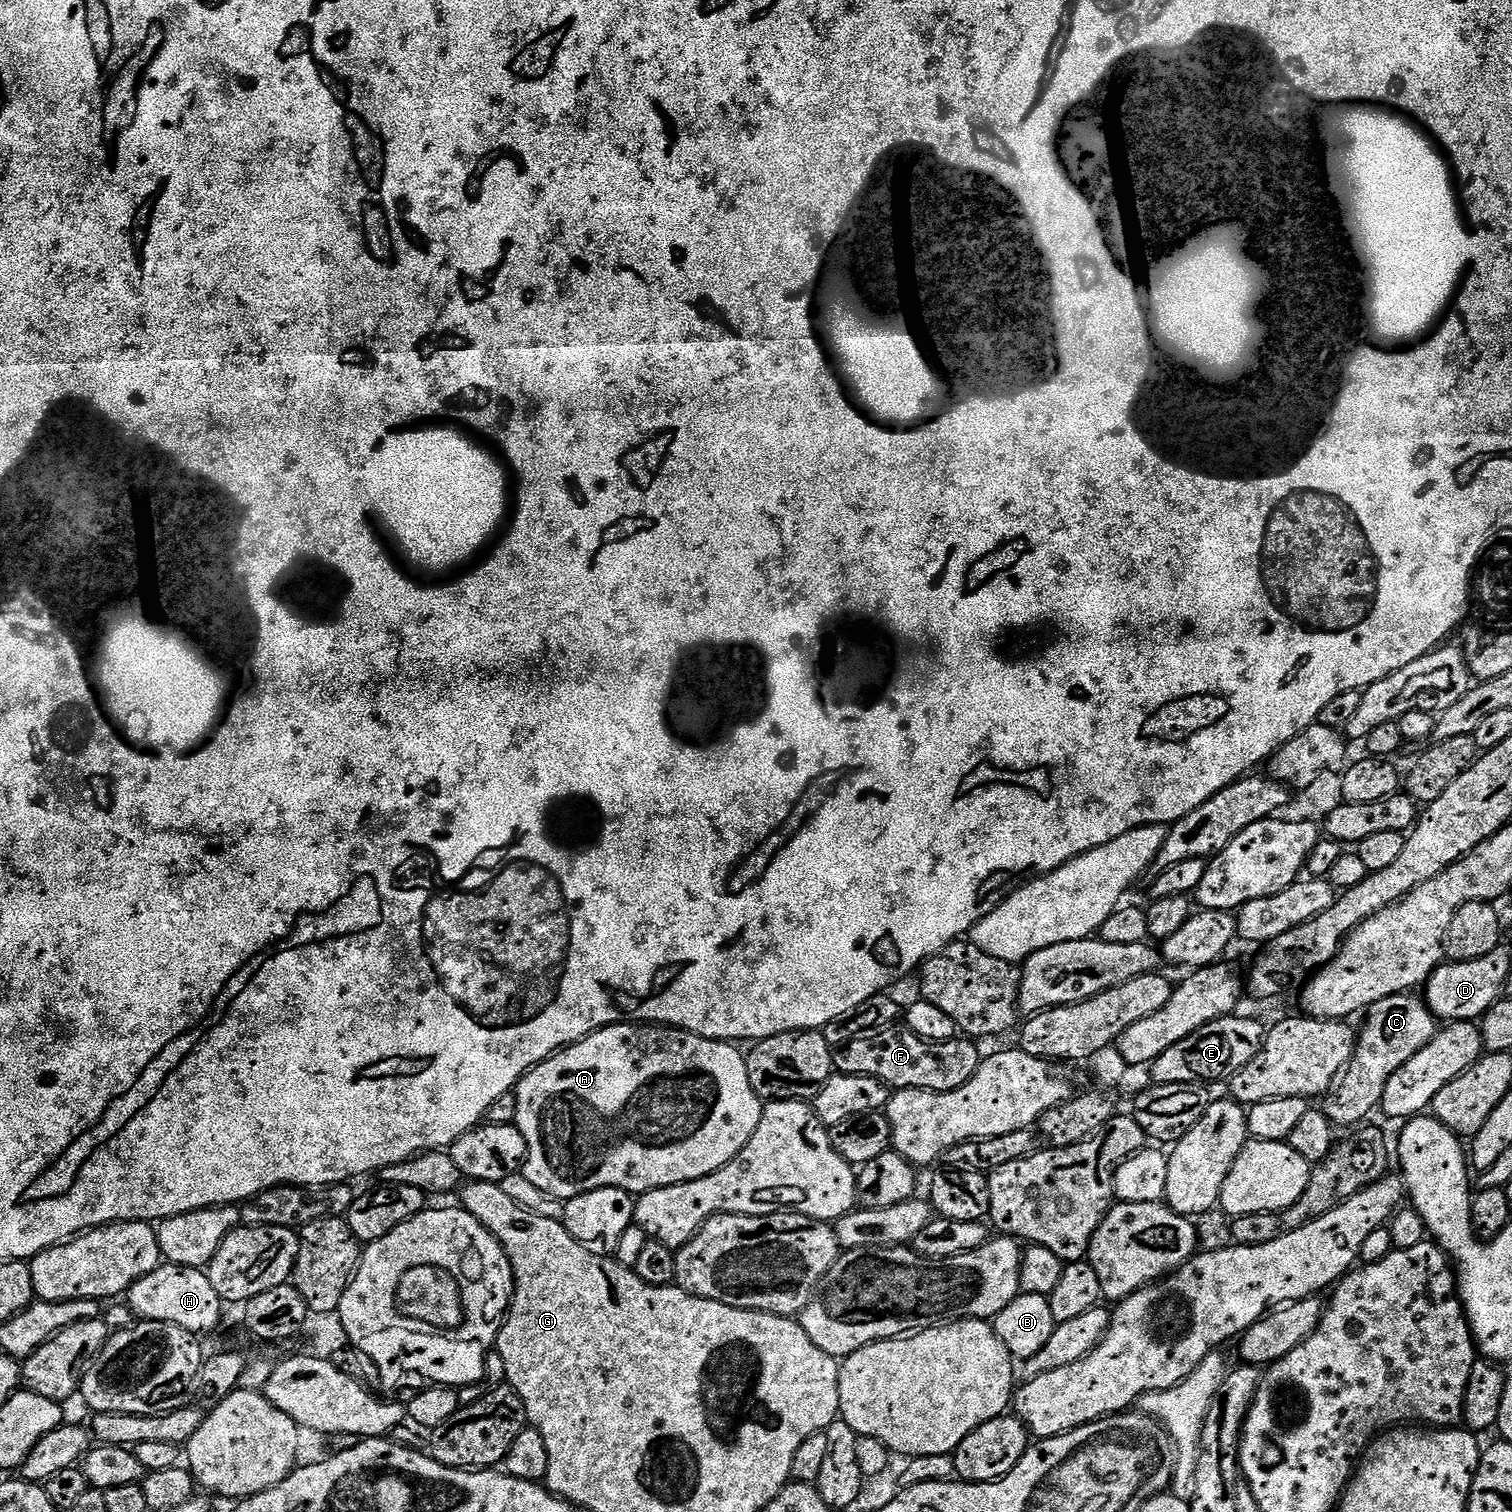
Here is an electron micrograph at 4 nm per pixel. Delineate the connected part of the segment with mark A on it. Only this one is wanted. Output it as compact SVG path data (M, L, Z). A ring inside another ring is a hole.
M625 1022L608 1024L599 1028L576 1044L552 1053L547 1060L536 1064L524 1074L514 1091L518 1110L515 1125L526 1138L528 1159L524 1161L522 1175L530 1178L538 1190L546 1190L546 1194L557 1196L559 1200L569 1200L583 1192L599 1188L621 1188L633 1194L643 1194L655 1188L665 1188L675 1184L685 1184L703 1176L714 1174L741 1152L750 1142L754 1130L758 1130L758 1122L764 1113L764 1104L760 1095L750 1086L748 1062L743 1051L739 1052L735 1043L726 1040L711 1040L698 1034L688 1032L685 1028L657 1026L651 1022Z

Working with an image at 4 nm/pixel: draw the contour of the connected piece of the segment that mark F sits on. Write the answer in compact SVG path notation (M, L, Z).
M907 1026L879 1029L867 1036L859 1036L832 1049L832 1067L846 1074L866 1074L887 1084L889 1089L925 1088L927 1092L958 1090L978 1070L982 1052L968 1038L946 1042L930 1042L918 1038Z

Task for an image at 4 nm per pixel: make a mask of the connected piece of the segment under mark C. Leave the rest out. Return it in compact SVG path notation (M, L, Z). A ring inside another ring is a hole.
M1416 994L1382 998L1382 1002L1374 1002L1374 1006L1367 1009L1364 1018L1364 1025L1359 1025L1356 1047L1348 1058L1348 1065L1338 1073L1322 1097L1322 1111L1337 1129L1363 1125L1367 1121L1364 1119L1379 1109L1386 1082L1390 1082L1393 1074L1406 1066L1406 1062L1410 1062L1422 1046L1434 1039L1438 1031L1437 1016Z

